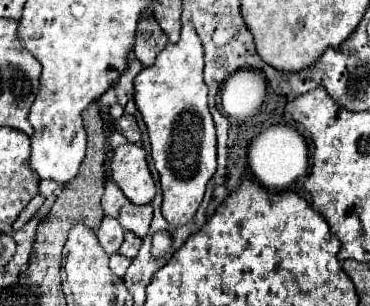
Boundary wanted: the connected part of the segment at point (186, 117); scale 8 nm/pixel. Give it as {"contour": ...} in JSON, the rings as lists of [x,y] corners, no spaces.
{"contour":[[[188,21],[182,25],[178,43],[168,43],[154,65],[144,67],[134,79],[134,101],[146,123],[154,167],[160,173],[164,193],[162,215],[172,227],[188,223],[202,203],[206,183],[216,171],[216,131],[208,111],[208,87],[202,79],[204,49]]]}

